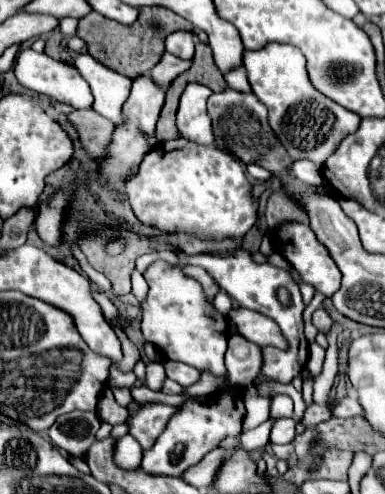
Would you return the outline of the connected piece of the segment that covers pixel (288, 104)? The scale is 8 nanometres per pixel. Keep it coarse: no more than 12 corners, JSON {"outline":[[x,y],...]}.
{"outline":[[300,49],[244,51],[294,161],[322,167],[360,117],[310,85]]}

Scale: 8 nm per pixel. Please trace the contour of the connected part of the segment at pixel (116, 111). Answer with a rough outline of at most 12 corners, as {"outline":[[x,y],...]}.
{"outline":[[80,53],[74,65],[92,89],[92,109],[112,123],[132,79]]}

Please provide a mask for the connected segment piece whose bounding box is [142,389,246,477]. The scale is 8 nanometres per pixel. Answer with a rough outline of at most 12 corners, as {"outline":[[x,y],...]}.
{"outline":[[242,389],[188,401],[142,471],[180,477],[228,435],[240,435]]}

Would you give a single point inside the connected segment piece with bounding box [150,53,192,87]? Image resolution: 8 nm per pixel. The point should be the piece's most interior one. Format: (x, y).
(169, 68)

